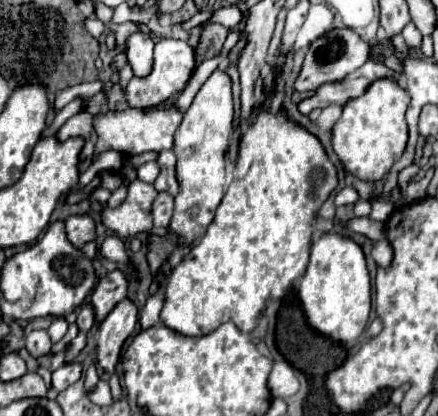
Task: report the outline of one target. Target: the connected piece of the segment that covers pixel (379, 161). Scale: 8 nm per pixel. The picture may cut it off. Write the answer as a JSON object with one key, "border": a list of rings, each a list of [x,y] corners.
{"border":[[[375,81],[365,95],[349,101],[343,107],[339,121],[333,125],[333,151],[343,167],[361,181],[381,181],[397,159],[405,153],[409,129],[405,111],[409,107],[409,93],[395,81]]]}

